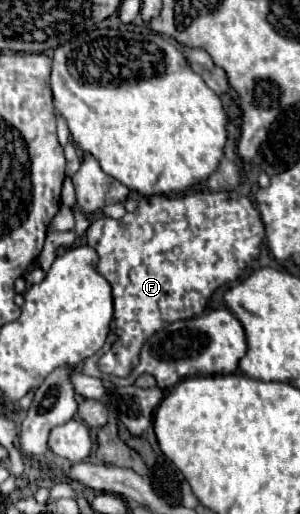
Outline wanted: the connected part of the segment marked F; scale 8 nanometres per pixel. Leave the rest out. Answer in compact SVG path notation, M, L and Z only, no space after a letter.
M187 190L179 196L153 194L143 196L135 212L123 218L97 218L85 232L87 244L99 254L97 272L113 288L113 320L111 332L117 336L113 350L99 360L99 370L113 376L129 376L131 368L139 364L139 350L151 334L165 330L171 322L201 314L211 294L229 282L235 282L241 272L260 254L265 227L257 208L239 192L201 192Z

